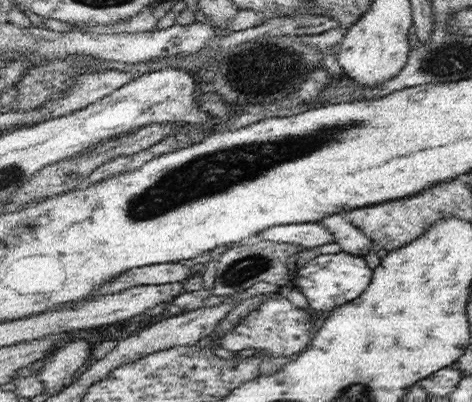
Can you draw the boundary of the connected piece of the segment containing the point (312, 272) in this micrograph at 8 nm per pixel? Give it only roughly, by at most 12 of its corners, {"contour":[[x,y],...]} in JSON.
{"contour":[[323,254],[293,273],[314,310],[362,296],[375,277],[367,257]]}

